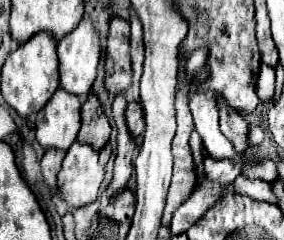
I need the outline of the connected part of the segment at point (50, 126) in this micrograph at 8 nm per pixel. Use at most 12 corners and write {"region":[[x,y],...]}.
{"region":[[57,89],[37,113],[43,149],[67,151],[79,133],[81,101]]}

